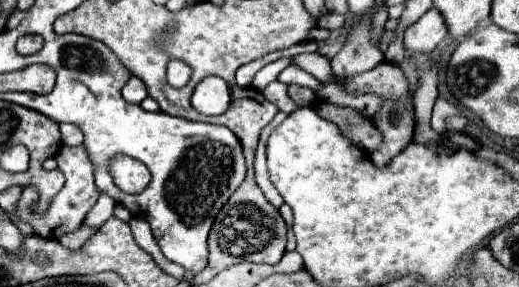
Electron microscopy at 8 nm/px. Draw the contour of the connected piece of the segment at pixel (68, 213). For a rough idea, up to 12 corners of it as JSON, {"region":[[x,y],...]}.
{"region":[[83,145],[57,155],[64,184],[45,213],[23,189],[19,217],[55,239],[81,227],[97,203],[95,165]]}

